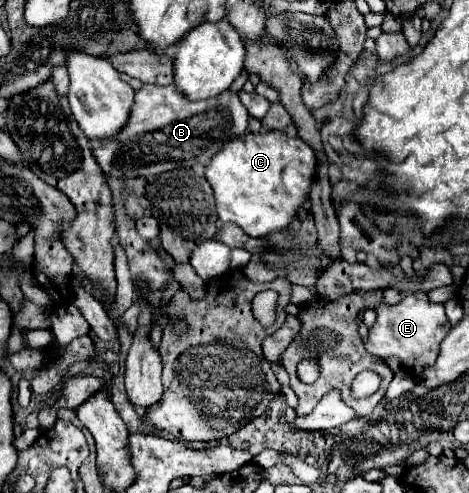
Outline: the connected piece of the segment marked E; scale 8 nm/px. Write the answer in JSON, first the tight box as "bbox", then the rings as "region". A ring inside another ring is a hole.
{"bbox":[364,291,452,375],"region":[[[424,291],[406,293],[406,297],[394,307],[380,303],[376,309],[376,315],[378,319],[370,329],[370,335],[368,335],[368,341],[364,341],[364,347],[378,357],[388,357],[388,355],[398,357],[408,375],[412,375],[412,367],[414,367],[414,375],[420,375],[420,371],[426,365],[432,365],[436,361],[440,351],[440,341],[448,335],[452,327],[444,313],[444,305],[430,303]]]}

